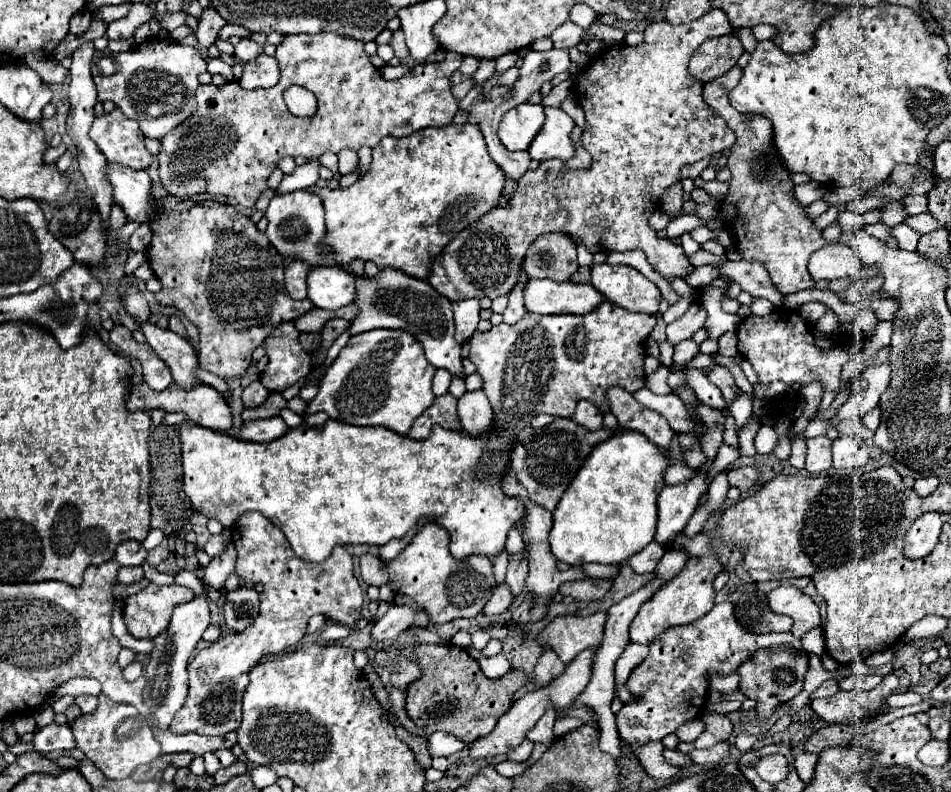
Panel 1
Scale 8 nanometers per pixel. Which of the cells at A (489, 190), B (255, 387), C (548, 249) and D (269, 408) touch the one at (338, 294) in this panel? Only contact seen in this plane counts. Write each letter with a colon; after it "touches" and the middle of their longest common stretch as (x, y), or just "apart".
A: touches (340, 266)
B: apart
C: apart
D: apart

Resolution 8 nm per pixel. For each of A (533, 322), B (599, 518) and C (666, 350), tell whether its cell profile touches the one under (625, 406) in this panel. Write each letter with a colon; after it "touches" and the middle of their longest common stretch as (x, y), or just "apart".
A: touches (615, 386)
B: touches (645, 436)
C: apart

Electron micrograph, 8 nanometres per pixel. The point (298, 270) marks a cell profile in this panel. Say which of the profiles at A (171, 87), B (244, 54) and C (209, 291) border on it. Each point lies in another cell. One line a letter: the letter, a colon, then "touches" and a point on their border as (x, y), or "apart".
A: apart
B: apart
C: touches (285, 285)

